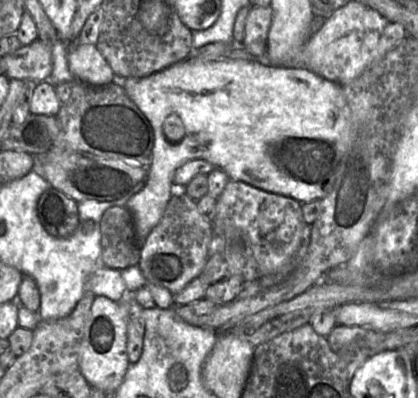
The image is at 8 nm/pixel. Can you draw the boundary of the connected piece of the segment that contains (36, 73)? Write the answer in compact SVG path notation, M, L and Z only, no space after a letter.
M40 40L1 57L4 75L12 79L40 83L52 72L52 47Z

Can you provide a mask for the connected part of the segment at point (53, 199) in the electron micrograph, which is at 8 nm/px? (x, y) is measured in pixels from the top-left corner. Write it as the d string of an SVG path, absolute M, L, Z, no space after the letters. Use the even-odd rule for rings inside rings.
M54 187L41 195L37 211L44 229L55 237L68 238L79 227L78 202Z

